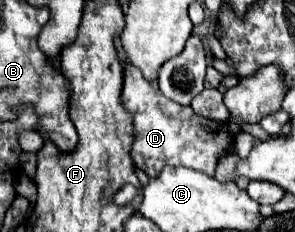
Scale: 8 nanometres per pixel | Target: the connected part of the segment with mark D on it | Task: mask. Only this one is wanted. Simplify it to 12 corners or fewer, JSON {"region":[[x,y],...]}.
{"region":[[124,64],[130,156],[150,178],[170,166],[214,176],[232,144]]}

